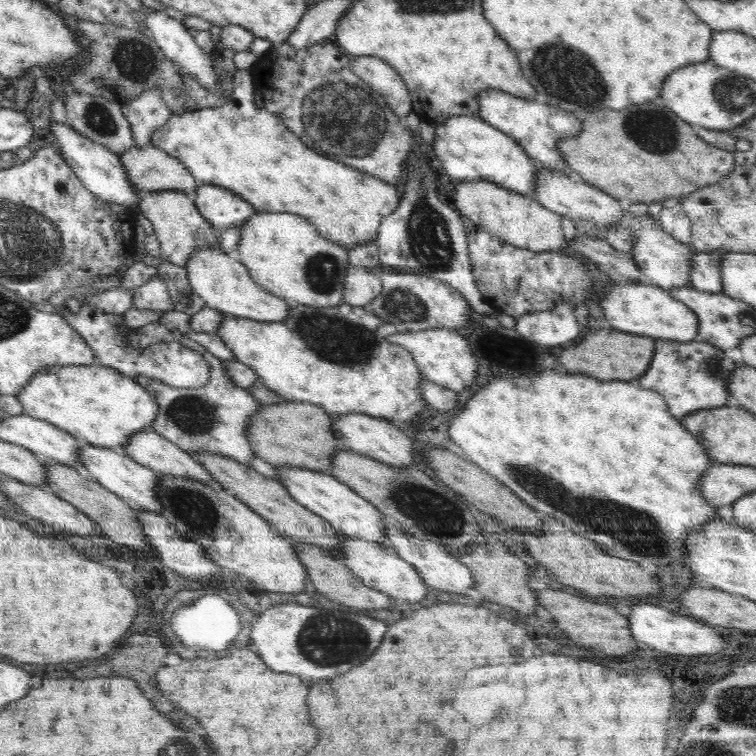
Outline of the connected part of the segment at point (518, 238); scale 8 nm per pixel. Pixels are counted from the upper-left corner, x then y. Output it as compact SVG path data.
M487 181L456 182L454 202L460 214L468 216L477 229L488 231L501 241L534 252L561 250L567 244L562 232L562 215L544 208L529 196Z

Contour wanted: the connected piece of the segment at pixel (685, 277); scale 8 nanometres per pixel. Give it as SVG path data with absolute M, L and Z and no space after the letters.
M627 211L625 216L622 221L624 232L633 235L630 254L646 276L646 281L663 289L690 287L690 268L692 268L694 248L690 244L678 242L673 236L664 232L659 221L654 220L648 212L643 216L636 217Z

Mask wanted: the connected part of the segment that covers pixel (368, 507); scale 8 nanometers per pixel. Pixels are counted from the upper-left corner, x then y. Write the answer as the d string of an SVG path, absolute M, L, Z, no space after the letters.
M278 467L277 475L279 479L276 481L280 481L286 487L292 499L326 519L339 534L354 539L387 543L382 513L370 501L360 496L360 493L356 493L336 477L327 472L292 467Z

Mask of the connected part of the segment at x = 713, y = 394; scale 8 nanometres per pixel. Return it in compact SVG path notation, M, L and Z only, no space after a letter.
M655 339L655 342L656 354L652 366L636 383L660 393L666 399L670 413L682 419L696 410L719 408L727 404L729 377L741 359L738 347L723 350L697 339L690 342Z

